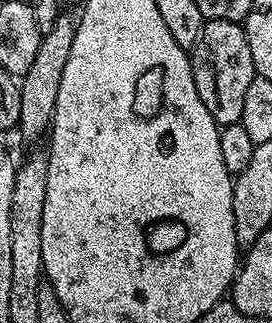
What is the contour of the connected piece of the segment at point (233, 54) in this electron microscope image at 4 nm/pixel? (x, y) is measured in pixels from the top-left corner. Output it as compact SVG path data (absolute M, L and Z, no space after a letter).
M208 20L201 28L197 46L192 48L191 62L199 101L207 105L207 113L211 113L218 128L240 123L243 117L243 96L255 78L251 48L247 46L244 26L231 21Z

